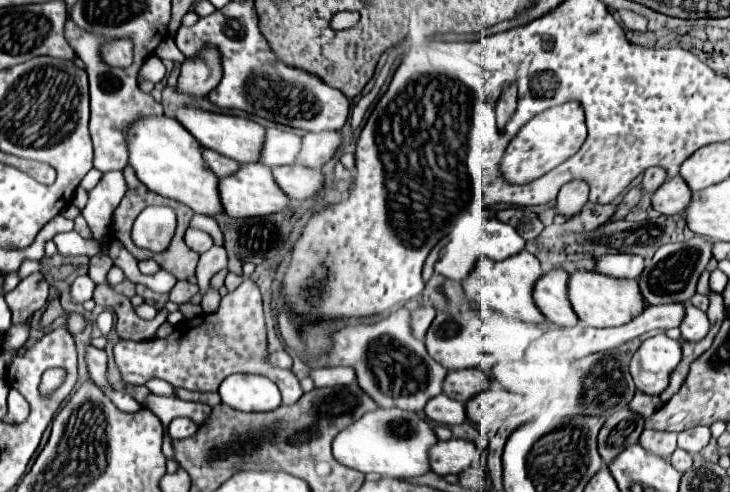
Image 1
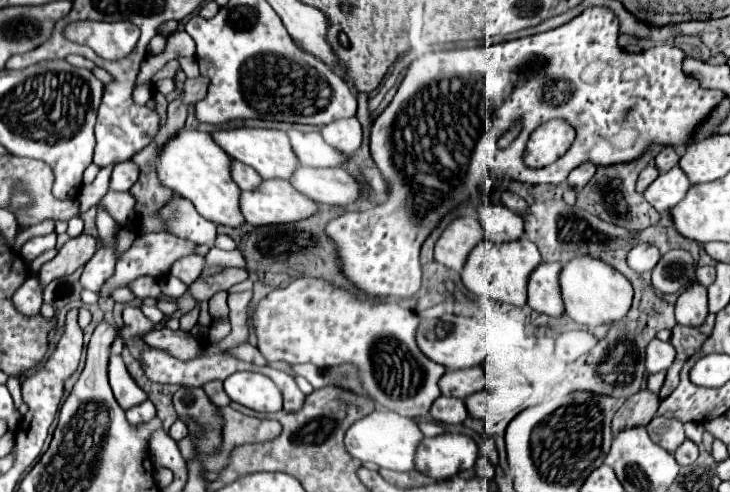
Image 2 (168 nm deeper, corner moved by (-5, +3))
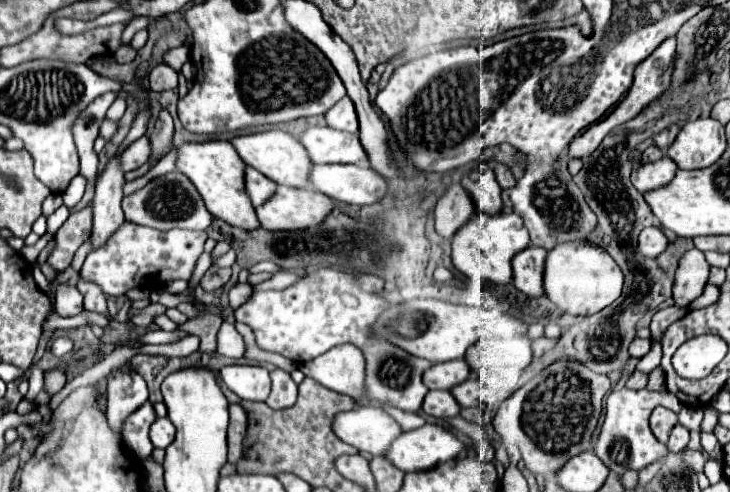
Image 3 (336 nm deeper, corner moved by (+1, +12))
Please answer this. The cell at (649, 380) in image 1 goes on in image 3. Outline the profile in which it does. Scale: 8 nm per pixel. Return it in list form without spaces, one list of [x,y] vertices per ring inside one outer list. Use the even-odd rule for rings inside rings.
[[[634,338],[634,342],[630,344],[630,356],[636,356],[636,358],[642,358],[650,352],[650,346],[652,346],[652,340],[644,340],[644,338]]]

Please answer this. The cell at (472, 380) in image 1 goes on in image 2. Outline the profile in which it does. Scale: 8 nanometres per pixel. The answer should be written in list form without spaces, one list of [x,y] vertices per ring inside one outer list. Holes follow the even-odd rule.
[[[482,367],[448,371],[440,377],[438,387],[440,387],[442,395],[446,395],[446,397],[466,399],[468,395],[484,389],[484,371],[482,371]]]

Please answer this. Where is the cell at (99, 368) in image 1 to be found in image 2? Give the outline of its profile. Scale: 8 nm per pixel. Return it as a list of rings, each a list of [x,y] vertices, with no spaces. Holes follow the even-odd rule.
[[[110,355],[110,367],[108,369],[110,369],[110,385],[114,391],[114,397],[124,411],[128,411],[130,407],[140,405],[148,399],[148,395],[130,377],[120,355]]]

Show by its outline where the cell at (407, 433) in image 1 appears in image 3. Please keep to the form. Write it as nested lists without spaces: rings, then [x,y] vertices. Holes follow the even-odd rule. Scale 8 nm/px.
[[[356,406],[334,418],[334,434],[360,452],[384,456],[390,444],[402,434],[402,428],[382,408]]]

